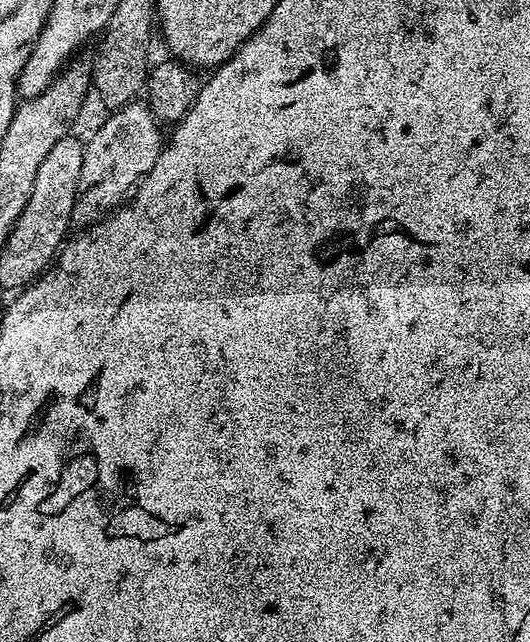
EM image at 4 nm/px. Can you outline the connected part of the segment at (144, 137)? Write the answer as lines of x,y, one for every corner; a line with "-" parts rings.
133,102
115,109
104,120
104,125
84,144
82,174
78,178
76,201
72,211
73,225
99,224
105,216
116,211
129,199
130,193
145,174
158,162
162,147
162,125
144,102

